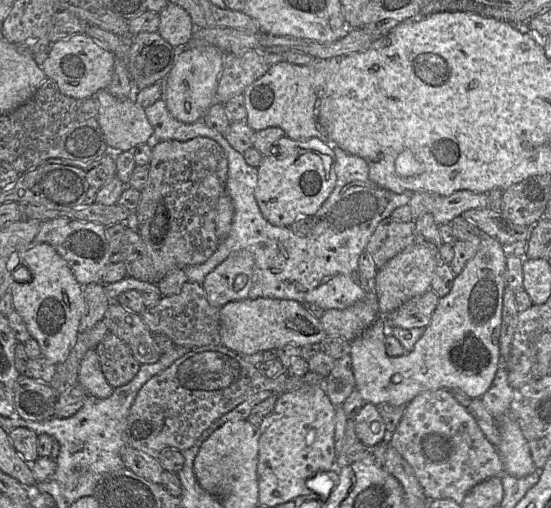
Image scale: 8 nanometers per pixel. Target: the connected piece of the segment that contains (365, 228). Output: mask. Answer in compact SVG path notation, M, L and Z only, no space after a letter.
M164 86L160 99L144 108L144 111L157 140L187 141L195 137L208 137L224 149L228 159L226 193L234 206L231 229L208 260L184 268L188 281L202 285L206 275L227 257L237 251L246 250L253 255L255 263L249 299L286 299L315 303L324 310L345 309L364 299L372 291L373 282L360 272L359 256L379 222L390 217L397 207L408 204L413 191L394 193L377 185L369 178L365 159L333 146L336 158L335 187L313 215L309 232L305 236L298 236L287 226L272 225L262 215L255 198L257 167L249 165L243 154L235 150L223 134L209 128L203 120L183 123L175 119L167 108Z

